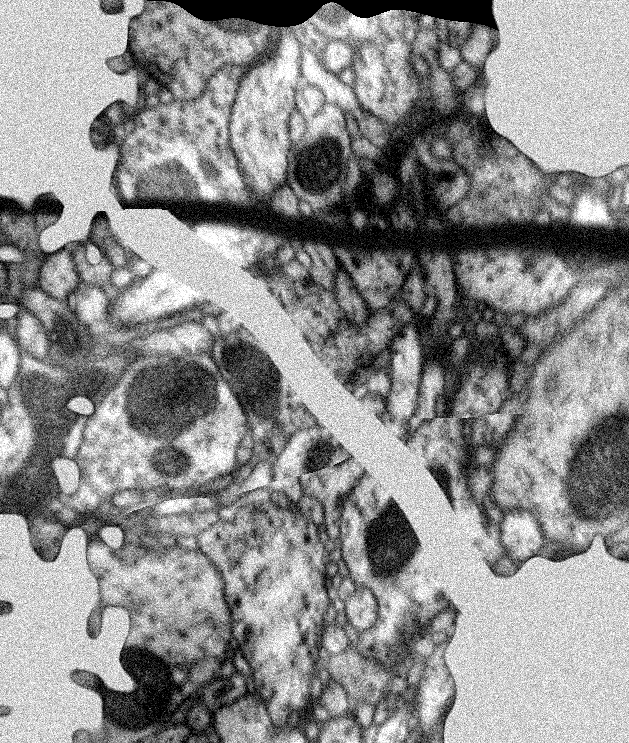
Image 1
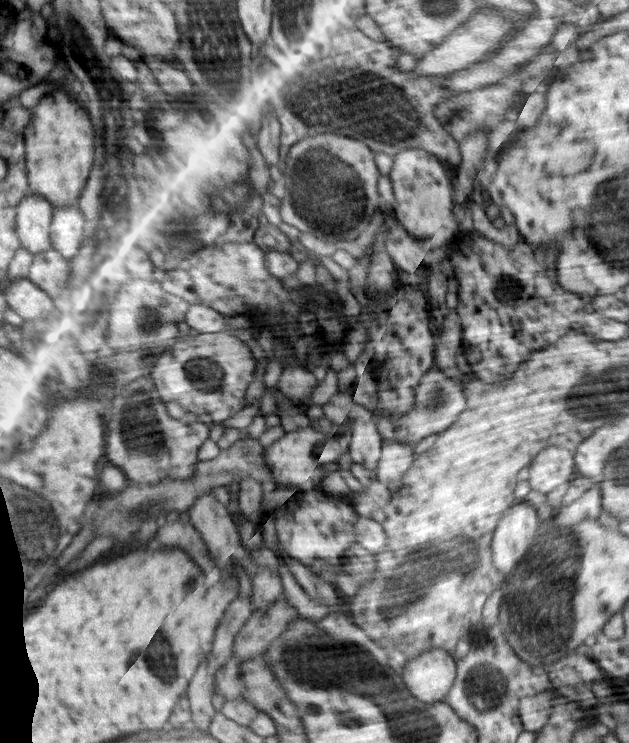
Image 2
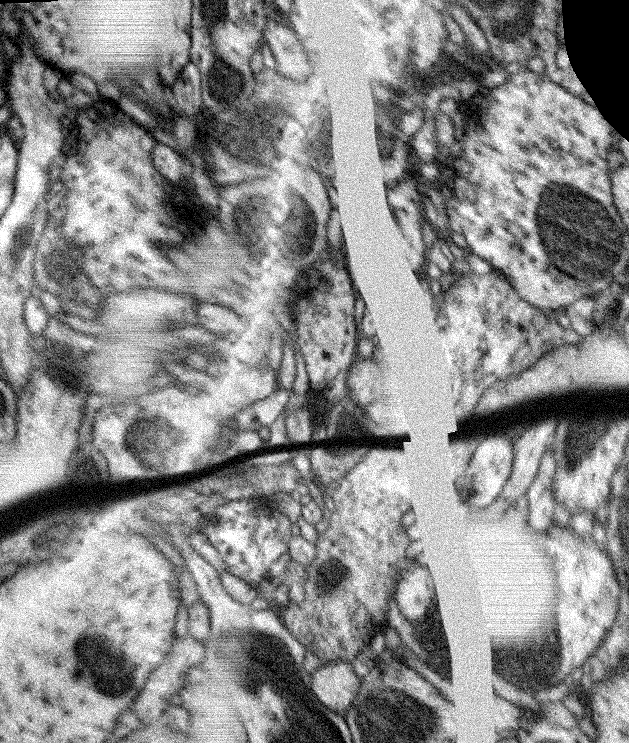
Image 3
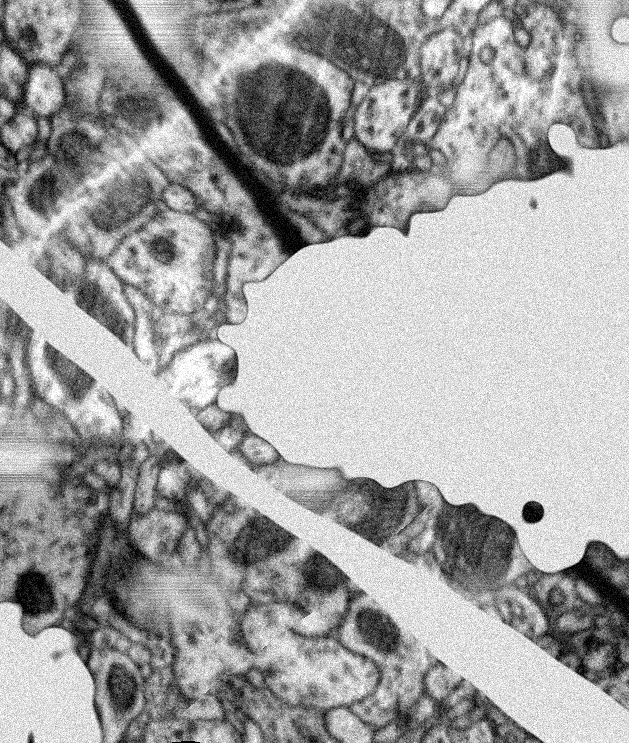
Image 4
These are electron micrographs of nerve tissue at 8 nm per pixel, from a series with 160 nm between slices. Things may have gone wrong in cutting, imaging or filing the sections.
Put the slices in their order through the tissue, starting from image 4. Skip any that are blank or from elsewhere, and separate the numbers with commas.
4, 2, 3, 1

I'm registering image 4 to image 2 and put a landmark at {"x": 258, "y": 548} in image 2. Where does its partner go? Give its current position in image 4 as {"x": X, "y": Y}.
{"x": 137, "y": 495}

